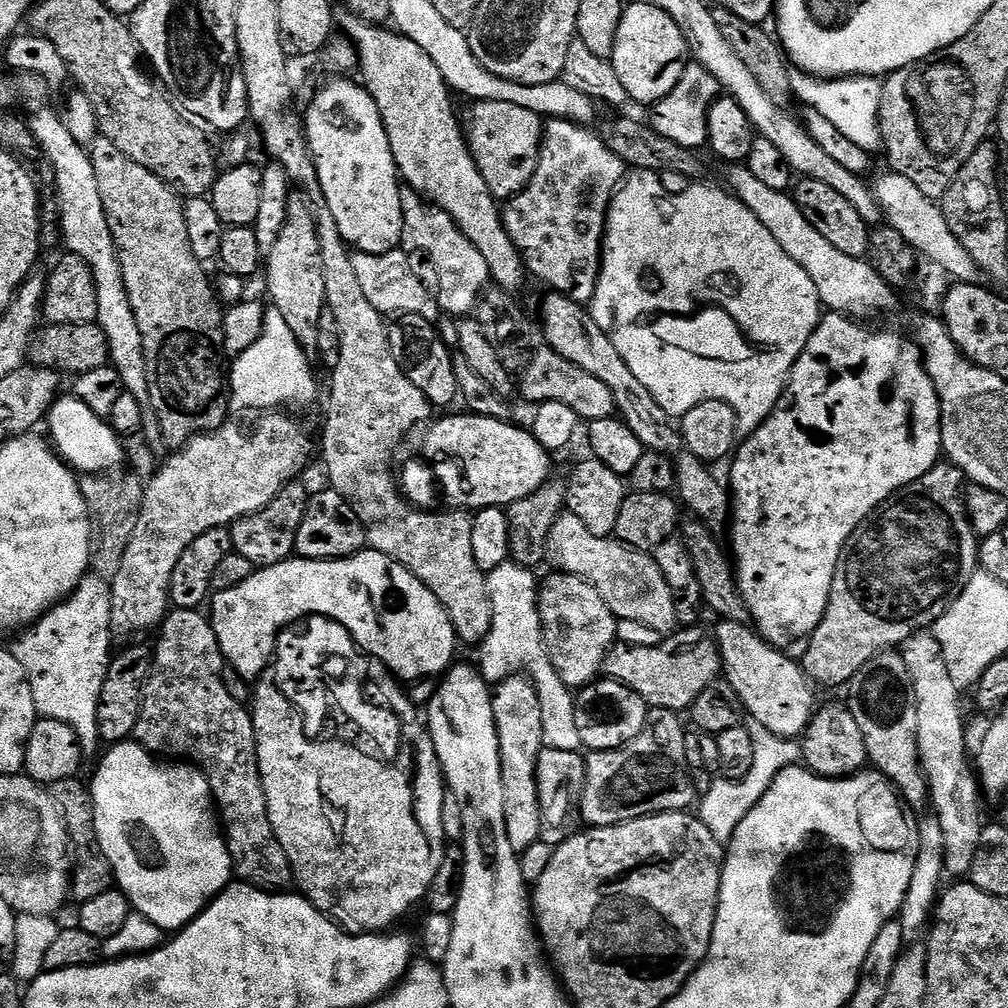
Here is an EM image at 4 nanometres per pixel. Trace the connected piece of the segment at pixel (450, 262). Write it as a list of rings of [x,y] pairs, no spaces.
[[[401,187],[400,201],[404,211],[400,243],[403,251],[409,254],[415,253],[414,250],[417,248],[418,251],[428,255],[428,260],[436,271],[434,295],[441,313],[455,318],[464,318],[475,313],[481,294],[490,284],[486,258],[482,258],[478,246],[474,246],[474,242],[470,242],[470,238],[462,234],[462,230],[456,225],[454,218],[450,218],[450,214],[446,214],[441,208],[425,200],[411,187]]]

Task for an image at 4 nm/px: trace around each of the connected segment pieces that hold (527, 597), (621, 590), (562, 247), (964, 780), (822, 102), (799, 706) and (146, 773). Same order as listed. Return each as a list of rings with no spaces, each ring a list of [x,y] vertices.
[[[508,559],[493,572],[487,573],[490,606],[494,618],[490,622],[490,634],[478,645],[480,675],[489,685],[501,684],[512,676],[527,674],[536,685],[538,702],[542,706],[542,730],[547,747],[554,750],[580,752],[582,745],[576,721],[576,701],[573,689],[567,688],[558,678],[554,666],[544,648],[544,631],[540,621],[540,586],[537,573],[531,568]]]
[[[563,511],[554,522],[548,539],[548,560],[553,569],[582,578],[593,584],[602,594],[606,606],[615,614],[617,621],[641,624],[652,632],[671,634],[677,631],[674,594],[658,570],[658,562],[646,552],[639,552],[612,536],[590,534],[586,525],[570,511]]]
[[[548,120],[534,178],[502,208],[504,228],[524,260],[527,275],[583,305],[596,293],[608,207],[622,183],[622,161],[592,131],[569,120]]]
[[[921,630],[912,635],[912,637],[902,645],[902,655],[906,662],[906,670],[910,670],[910,678],[912,679],[912,685],[914,686],[914,694],[916,695],[916,701],[918,702],[918,746],[920,747],[920,765],[924,768],[924,776],[928,780],[928,794],[930,797],[930,808],[933,808],[934,818],[938,822],[938,826],[942,826],[942,839],[945,843],[944,846],[944,871],[949,877],[952,878],[964,878],[969,875],[974,866],[974,853],[978,850],[978,842],[982,838],[982,830],[986,823],[986,817],[984,817],[984,804],[982,799],[982,789],[980,787],[980,781],[974,773],[973,765],[970,763],[970,748],[964,745],[964,720],[960,717],[960,696],[962,696],[961,689],[954,686],[954,678],[950,678],[950,670],[946,666],[944,661],[944,651],[942,646],[936,640],[935,635],[931,631]]]
[[[799,70],[793,71],[792,90],[797,101],[801,100],[801,105],[807,108],[818,110],[818,114],[824,115],[832,125],[837,127],[854,146],[862,146],[862,150],[876,154],[881,151],[882,141],[880,138],[880,103],[884,89],[879,79],[871,76],[850,76],[847,78],[821,78],[809,76],[808,73]]]
[[[720,620],[717,625],[714,639],[720,652],[722,676],[730,686],[734,686],[734,694],[742,698],[745,713],[762,722],[762,726],[774,734],[803,737],[818,708],[817,689],[809,680],[808,673],[788,654],[765,642],[755,627],[733,620]]]
[[[113,744],[107,751],[96,768],[96,777],[90,780],[94,809],[91,822],[96,829],[98,851],[110,862],[115,883],[133,909],[150,918],[165,933],[175,934],[234,880],[230,850],[214,807],[212,788],[199,767],[188,762],[165,762],[141,744]]]

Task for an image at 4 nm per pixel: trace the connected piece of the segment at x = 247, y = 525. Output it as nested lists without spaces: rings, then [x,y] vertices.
[[[300,478],[291,480],[274,498],[274,502],[270,502],[270,506],[243,516],[230,525],[232,551],[242,554],[242,558],[247,558],[253,569],[269,568],[289,559],[295,553],[298,526],[302,526],[302,518],[306,518],[306,506],[310,499],[310,491],[308,492],[302,481]]]

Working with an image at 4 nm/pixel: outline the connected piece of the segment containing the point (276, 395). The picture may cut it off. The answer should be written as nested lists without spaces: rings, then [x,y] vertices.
[[[275,310],[265,311],[264,329],[262,338],[246,350],[246,354],[235,357],[230,364],[230,404],[233,409],[241,408],[248,412],[251,408],[264,408],[260,410],[284,410],[287,404],[297,404],[304,408],[316,400],[316,380],[312,377],[312,364],[308,361],[309,353],[298,342],[294,336],[294,330],[286,326],[286,318]]]

